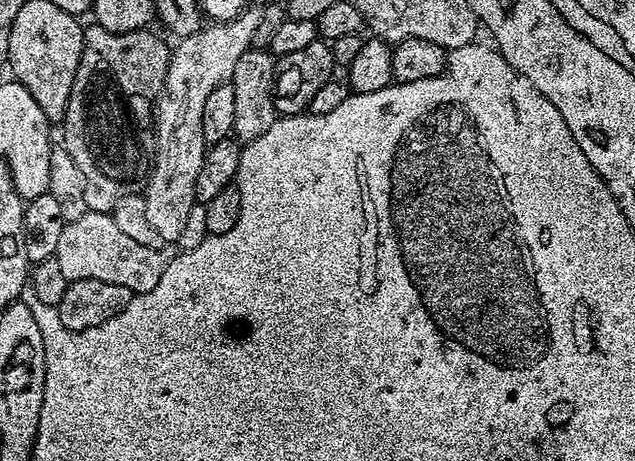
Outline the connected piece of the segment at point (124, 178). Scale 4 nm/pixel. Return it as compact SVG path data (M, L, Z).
M95 25L84 27L84 44L82 45L82 61L78 61L78 73L74 73L74 85L70 89L70 101L62 120L64 127L64 139L62 146L74 157L74 165L82 169L82 177L86 181L86 205L89 211L102 211L112 213L123 198L138 195L143 192L149 174L152 170L152 156L156 149L156 132L154 130L154 112L159 100L160 92L164 90L166 73L168 72L169 44L164 44L152 29L143 31L131 31L130 33L110 33L106 29Z

